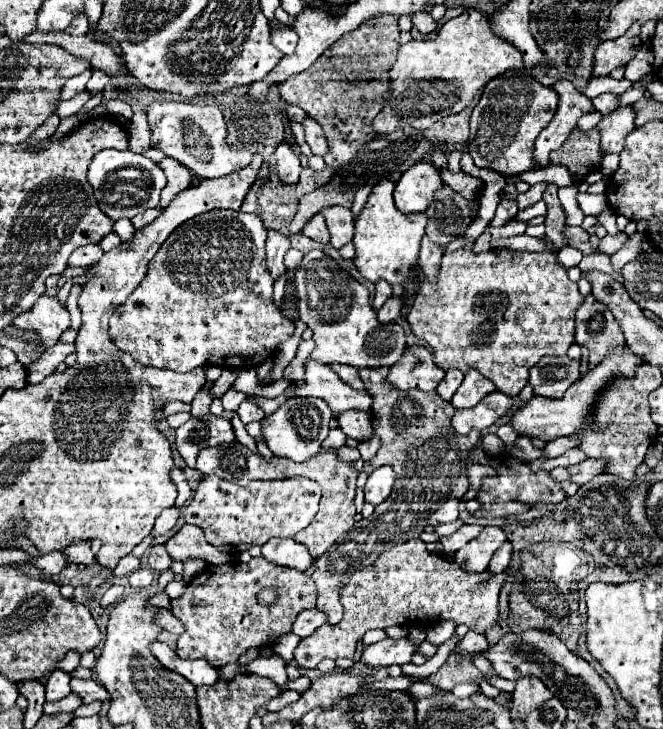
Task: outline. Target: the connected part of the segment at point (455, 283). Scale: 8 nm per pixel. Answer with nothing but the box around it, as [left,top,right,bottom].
[406,249,584,397]

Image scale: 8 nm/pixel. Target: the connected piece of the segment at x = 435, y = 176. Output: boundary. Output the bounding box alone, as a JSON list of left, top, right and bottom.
[394,161,444,213]

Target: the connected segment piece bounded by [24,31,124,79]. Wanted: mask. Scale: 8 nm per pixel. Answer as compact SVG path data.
M34 31L24 41L26 43L56 43L56 45L68 49L72 55L86 59L92 65L92 69L106 71L112 79L122 73L124 59L118 57L118 55L114 55L112 49L106 47L104 43L92 41L86 35L72 37L72 35L66 35L64 31L56 31L56 33L40 33L40 31Z

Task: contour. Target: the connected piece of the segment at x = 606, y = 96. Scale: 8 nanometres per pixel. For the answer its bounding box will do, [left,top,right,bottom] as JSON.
[592,93,616,115]

